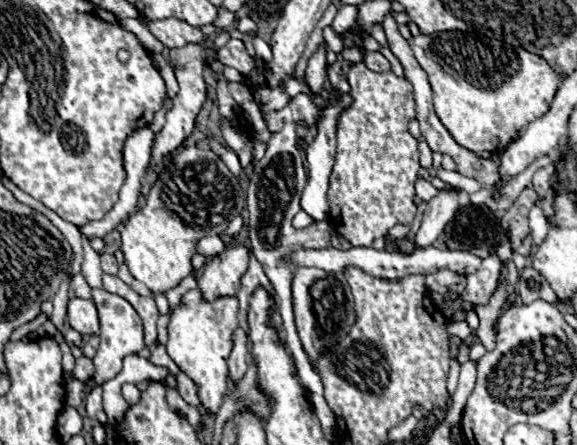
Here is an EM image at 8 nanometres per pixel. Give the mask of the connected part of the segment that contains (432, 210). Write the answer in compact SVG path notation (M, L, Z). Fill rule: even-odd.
M445 188L435 198L431 198L423 214L423 224L415 234L415 244L423 248L431 246L443 232L445 224L455 216L457 208L459 208L459 190L455 188Z

